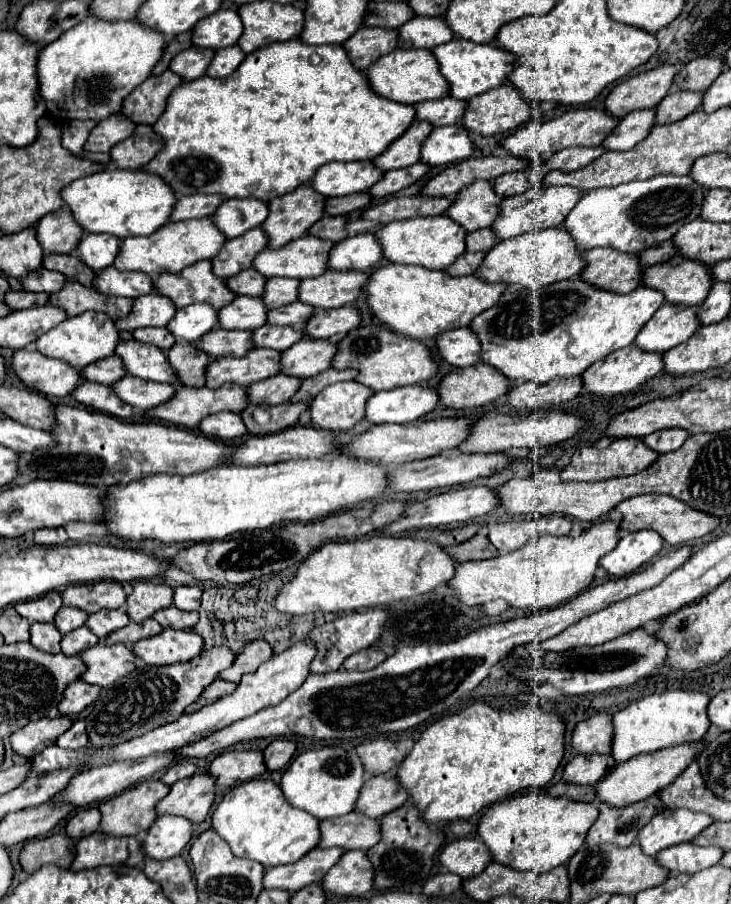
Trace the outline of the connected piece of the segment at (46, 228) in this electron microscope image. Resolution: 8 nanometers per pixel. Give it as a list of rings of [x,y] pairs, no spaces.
[[[69,207],[45,215],[37,223],[37,239],[45,253],[73,253],[83,237],[81,225],[69,217]]]

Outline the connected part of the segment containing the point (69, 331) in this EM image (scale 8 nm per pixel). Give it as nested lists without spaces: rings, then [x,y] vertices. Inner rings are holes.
[[[85,311],[83,315],[69,317],[61,325],[43,333],[37,339],[37,351],[41,351],[47,357],[53,357],[53,359],[63,359],[69,365],[81,369],[85,365],[91,365],[93,361],[99,361],[103,357],[113,355],[115,347],[117,347],[117,341],[121,341],[119,331],[115,327],[115,321],[109,315],[97,313],[97,311]]]

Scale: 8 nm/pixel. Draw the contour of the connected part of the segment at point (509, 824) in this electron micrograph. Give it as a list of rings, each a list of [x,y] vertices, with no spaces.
[[[527,793],[491,805],[479,823],[477,833],[489,847],[493,861],[517,871],[545,873],[569,861],[577,853],[577,849],[585,843],[587,831],[595,823],[597,815],[597,803],[573,801],[569,797],[551,797],[547,793]]]

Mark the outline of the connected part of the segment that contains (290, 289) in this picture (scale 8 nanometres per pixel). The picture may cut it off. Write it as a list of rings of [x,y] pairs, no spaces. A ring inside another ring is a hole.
[[[271,277],[267,281],[263,299],[269,309],[277,309],[281,305],[289,305],[297,301],[297,287],[299,279],[289,279],[289,277]]]

